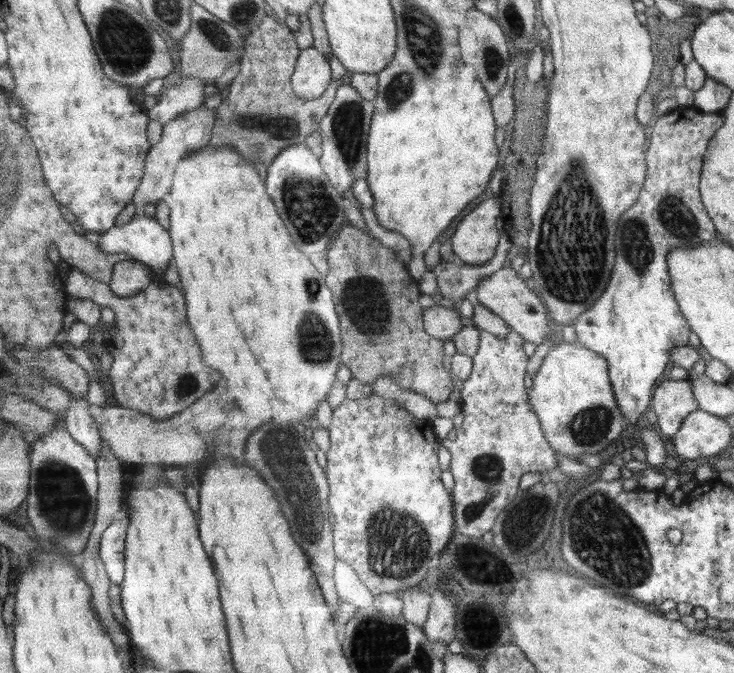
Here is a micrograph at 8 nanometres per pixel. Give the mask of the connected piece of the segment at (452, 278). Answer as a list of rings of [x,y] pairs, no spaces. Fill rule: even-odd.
[[[505,232],[499,234],[499,244],[493,256],[482,265],[468,265],[463,262],[445,260],[438,264],[433,272],[437,280],[437,289],[442,296],[458,303],[476,287],[476,284],[488,274],[503,267],[507,250],[511,247],[509,236]]]

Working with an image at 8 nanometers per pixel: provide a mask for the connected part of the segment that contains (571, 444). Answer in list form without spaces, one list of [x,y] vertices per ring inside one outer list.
[[[556,339],[546,352],[543,362],[532,378],[533,387],[526,389],[530,400],[530,411],[538,418],[541,434],[555,454],[575,461],[581,454],[598,453],[615,440],[625,429],[622,412],[615,402],[607,375],[607,364],[596,352],[577,343],[565,343]]]

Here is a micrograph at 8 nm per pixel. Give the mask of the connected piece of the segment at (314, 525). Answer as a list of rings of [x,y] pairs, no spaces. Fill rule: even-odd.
[[[266,424],[255,431],[247,443],[246,456],[242,460],[253,468],[259,468],[261,476],[267,480],[276,492],[276,497],[283,506],[284,515],[291,520],[291,528],[297,542],[303,547],[310,567],[314,570],[322,593],[330,607],[340,606],[340,596],[335,583],[336,552],[334,551],[334,532],[331,530],[333,520],[330,510],[330,488],[325,483],[328,476],[316,464],[313,457],[315,452],[309,450],[305,438],[297,432],[296,425],[292,424]],[[307,448],[307,454],[303,450]]]

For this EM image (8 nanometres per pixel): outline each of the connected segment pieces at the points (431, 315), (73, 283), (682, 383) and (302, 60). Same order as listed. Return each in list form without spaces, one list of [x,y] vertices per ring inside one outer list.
[[[431,306],[423,310],[423,320],[427,333],[441,341],[451,340],[465,323],[457,310],[445,306]]]
[[[69,266],[65,279],[69,297],[73,296],[77,300],[93,300],[101,307],[109,307],[116,315],[117,331],[114,338],[106,343],[106,348],[113,356],[108,376],[114,386],[113,396],[117,404],[144,412],[158,421],[164,421],[185,411],[203,395],[211,392],[221,380],[221,372],[205,362],[203,348],[197,344],[195,334],[187,324],[187,302],[182,289],[171,286],[165,281],[152,282],[147,288],[138,292],[137,296],[121,298],[115,295],[109,284],[99,282],[77,267]]]
[[[666,379],[652,390],[649,409],[655,413],[657,428],[668,437],[677,433],[684,416],[698,409],[689,379]]]
[[[311,47],[301,49],[292,76],[292,85],[299,98],[317,100],[331,86],[331,64],[323,52]]]

